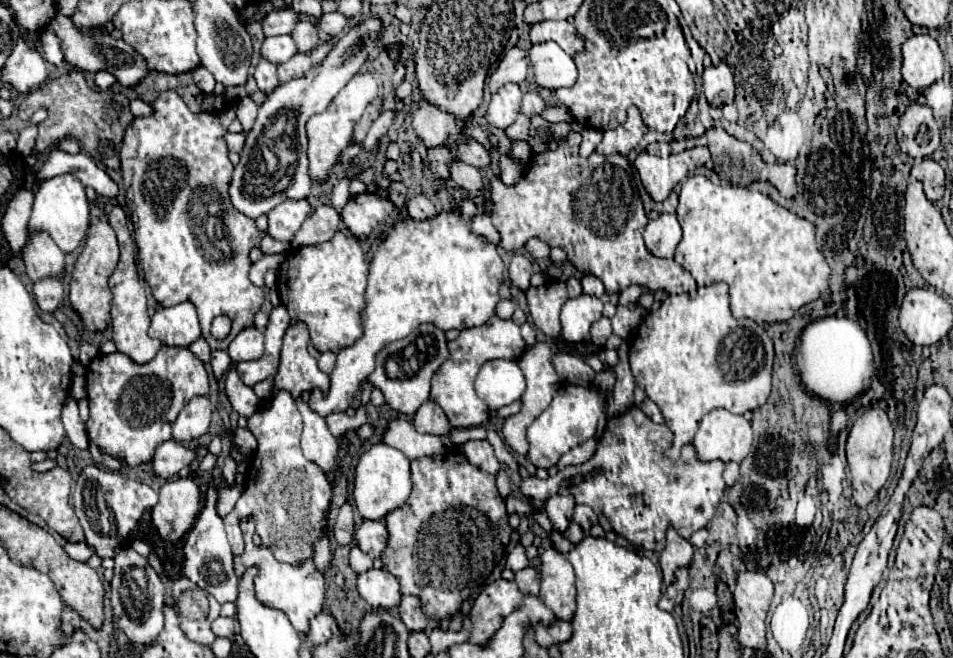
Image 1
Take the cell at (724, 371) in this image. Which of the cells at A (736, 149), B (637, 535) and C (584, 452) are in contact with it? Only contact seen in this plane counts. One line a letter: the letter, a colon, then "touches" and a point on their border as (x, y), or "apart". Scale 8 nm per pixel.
A: apart
B: touches (671, 444)
C: apart

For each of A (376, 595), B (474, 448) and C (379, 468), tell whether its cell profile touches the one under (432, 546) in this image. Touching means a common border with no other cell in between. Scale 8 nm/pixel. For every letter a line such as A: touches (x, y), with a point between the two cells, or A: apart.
A: touches (395, 577)
B: touches (473, 464)
C: touches (409, 494)

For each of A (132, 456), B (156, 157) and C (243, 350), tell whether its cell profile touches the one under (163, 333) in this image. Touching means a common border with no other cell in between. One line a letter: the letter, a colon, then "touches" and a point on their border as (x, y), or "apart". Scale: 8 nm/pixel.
A: touches (175, 346)
B: touches (195, 309)
C: apart

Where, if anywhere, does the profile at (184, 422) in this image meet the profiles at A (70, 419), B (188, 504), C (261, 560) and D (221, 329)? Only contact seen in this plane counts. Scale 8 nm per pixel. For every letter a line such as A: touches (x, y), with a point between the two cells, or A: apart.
A: apart
B: apart
C: apart
D: apart

